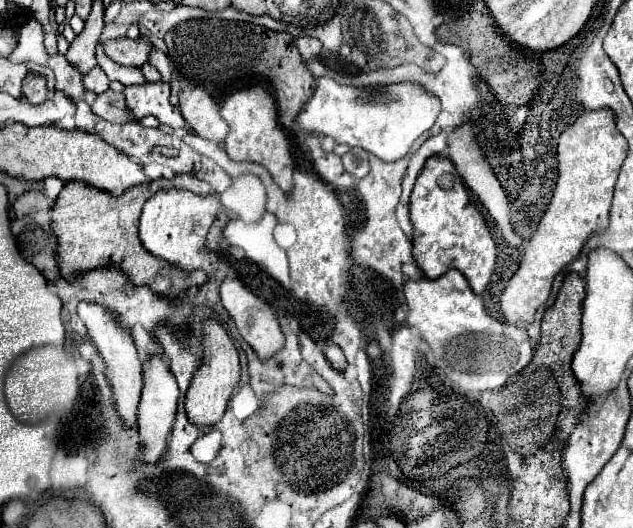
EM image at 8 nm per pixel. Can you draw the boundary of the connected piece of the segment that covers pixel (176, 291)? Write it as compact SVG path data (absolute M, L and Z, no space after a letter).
M69 181L51 209L51 229L57 237L55 257L61 275L73 281L93 269L117 267L133 285L147 285L153 293L169 299L177 299L191 287L207 283L207 273L203 269L193 271L193 275L181 275L181 271L173 271L173 267L161 263L161 259L153 259L153 255L141 247L141 241L137 239L137 219L145 199L149 197L151 195L143 195L143 185L131 187L123 195L115 197L91 185Z

